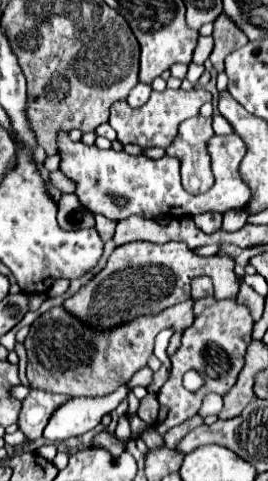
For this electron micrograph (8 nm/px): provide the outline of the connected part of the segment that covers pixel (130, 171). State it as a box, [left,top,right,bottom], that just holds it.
[58,132,249,220]

